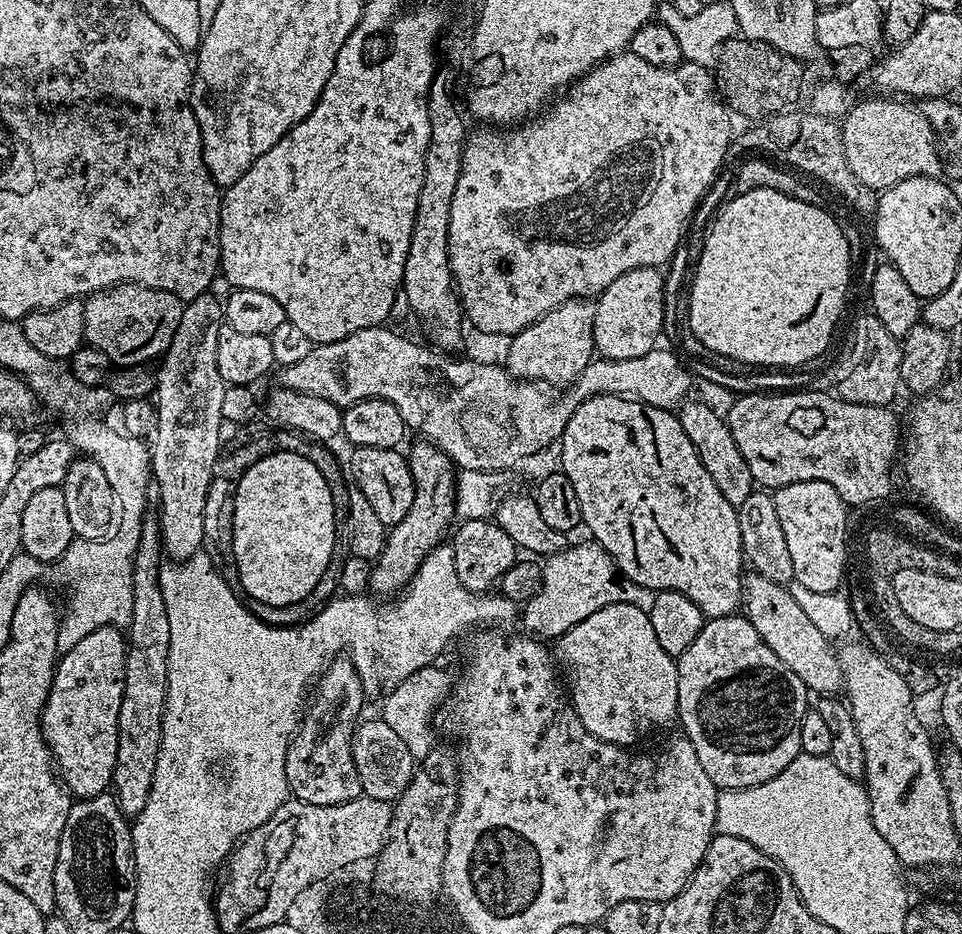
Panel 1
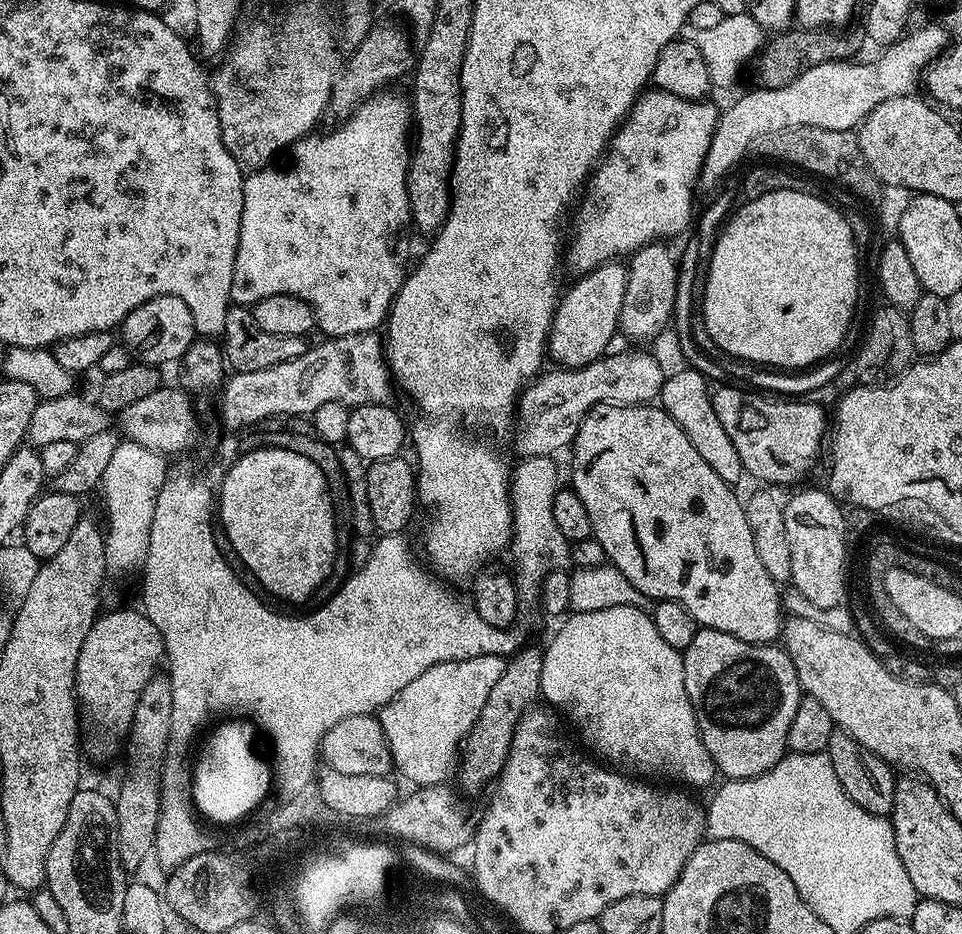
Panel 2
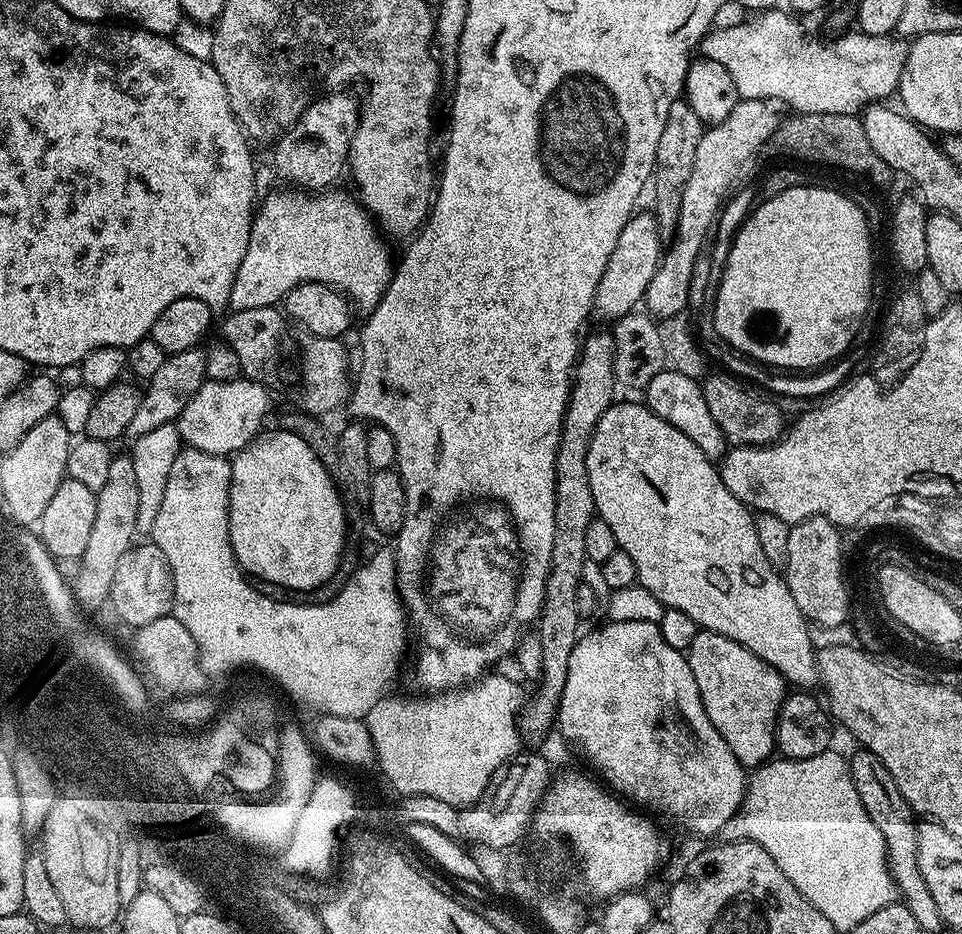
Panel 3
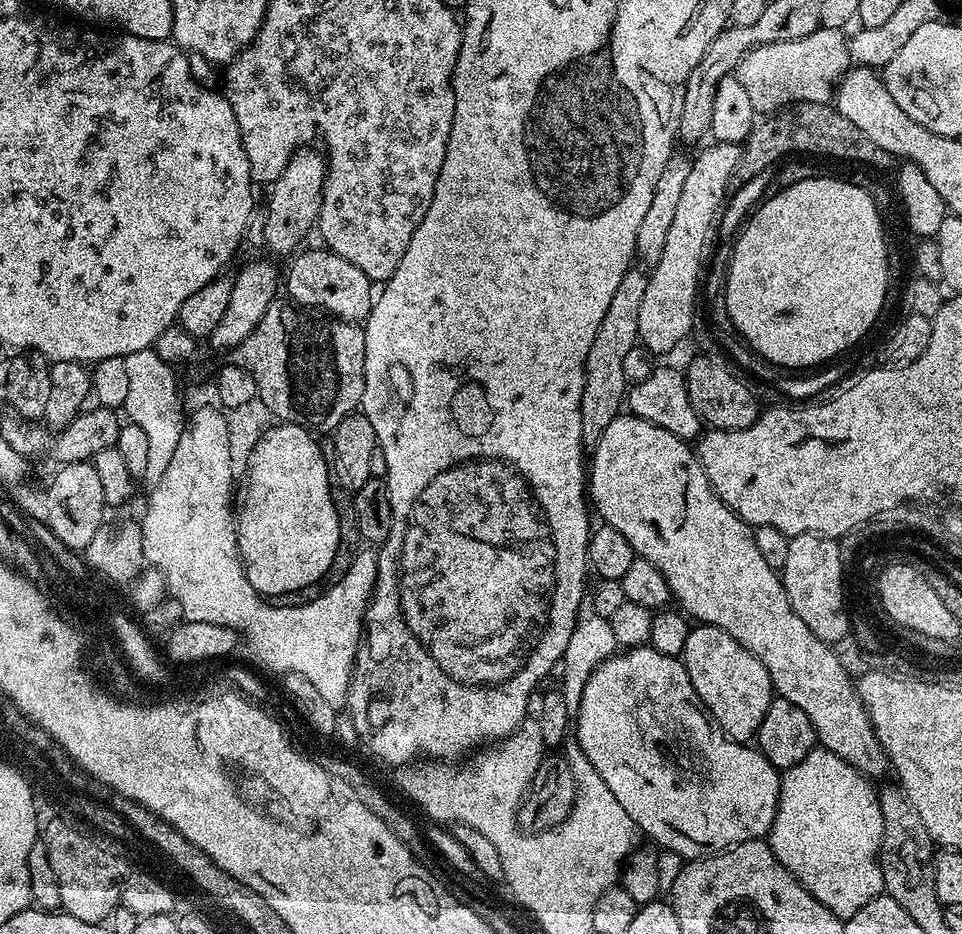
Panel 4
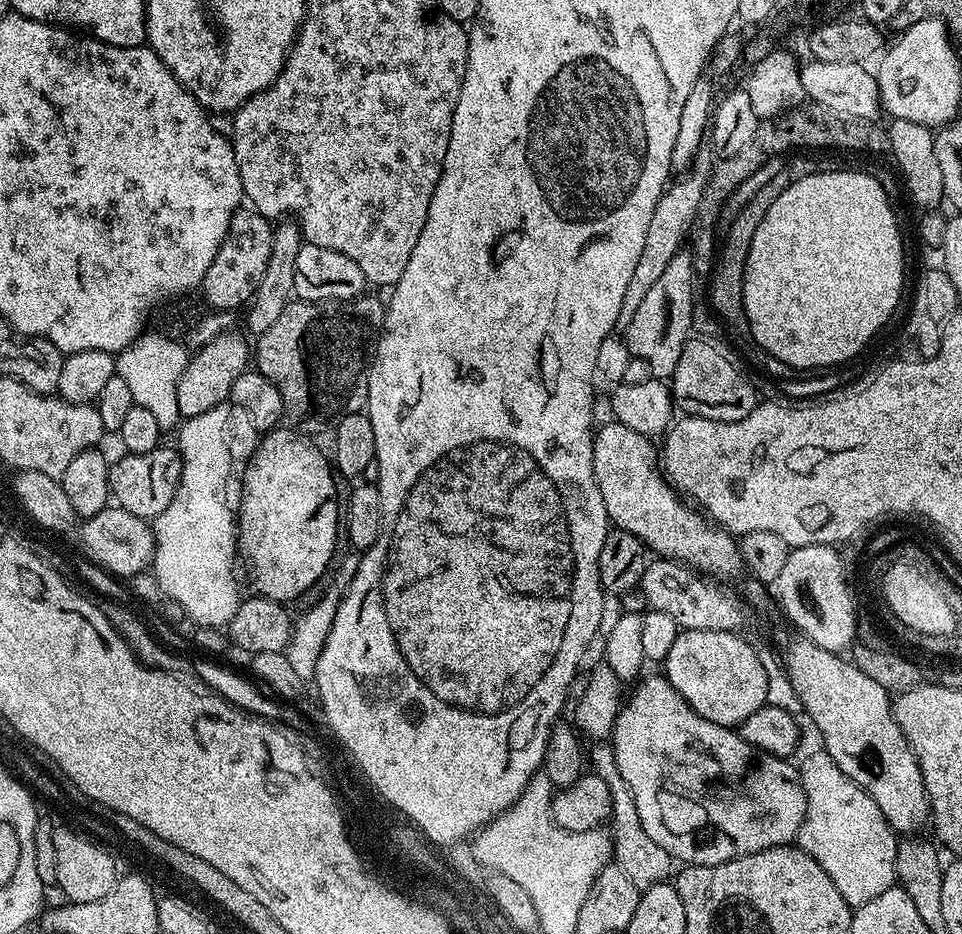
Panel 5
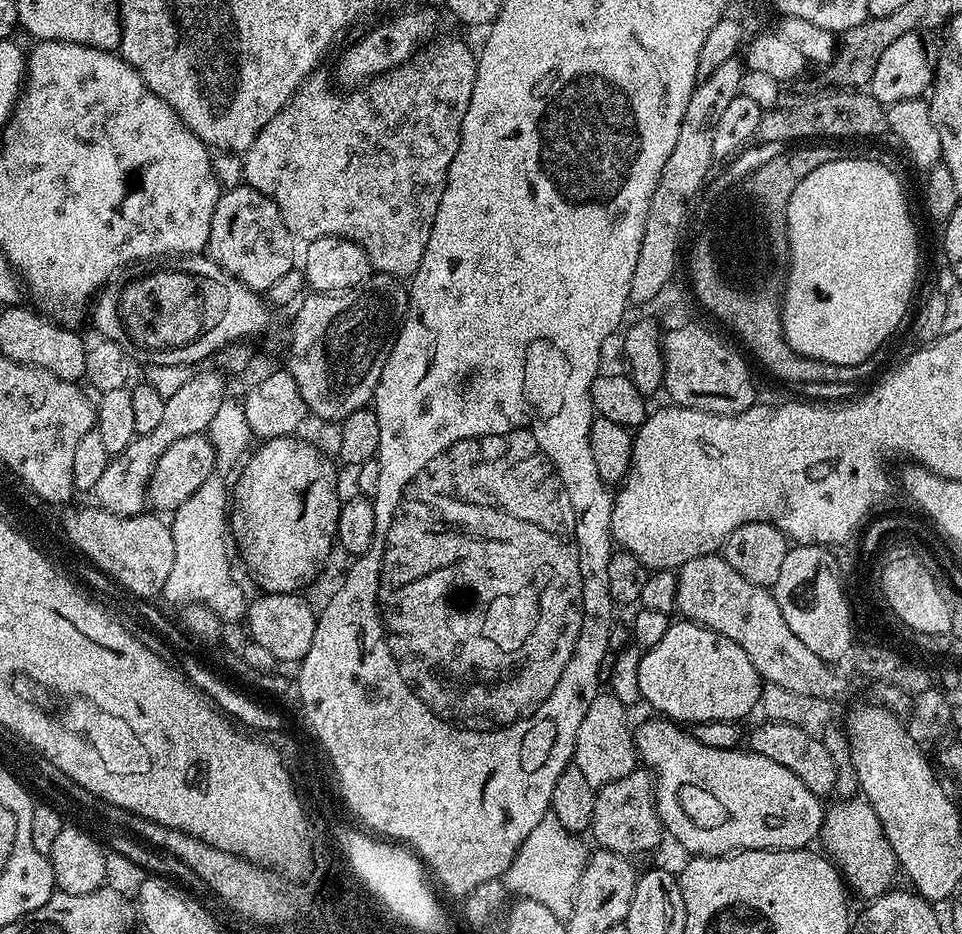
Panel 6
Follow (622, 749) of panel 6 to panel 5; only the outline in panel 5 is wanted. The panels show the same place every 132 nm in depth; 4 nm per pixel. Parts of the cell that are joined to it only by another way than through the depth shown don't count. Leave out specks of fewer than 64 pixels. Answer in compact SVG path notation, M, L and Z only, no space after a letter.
M596 744L593 746L596 747L588 754L591 771L603 778L612 796L610 835L613 839L614 862L629 875L630 882L634 883L634 886L638 887L640 891L644 891L652 885L663 883L671 875L672 869L670 870L670 868L672 864L674 865L672 857L666 850L662 850L656 842L653 842L650 834L643 829L637 806L634 804L633 794L630 793L630 788L623 781L622 774L618 773L611 745Z

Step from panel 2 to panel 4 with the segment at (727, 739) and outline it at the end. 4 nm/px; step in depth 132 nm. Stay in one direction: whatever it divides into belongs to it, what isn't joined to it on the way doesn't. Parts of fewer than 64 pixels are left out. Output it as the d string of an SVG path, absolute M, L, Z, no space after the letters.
M697 623L689 631L682 659L686 674L690 674L690 682L694 682L694 690L698 690L698 698L702 698L720 729L731 740L751 741L758 726L762 726L762 718L766 718L766 710L774 698L772 679L766 666L762 666L746 646L730 638L726 630L702 623Z

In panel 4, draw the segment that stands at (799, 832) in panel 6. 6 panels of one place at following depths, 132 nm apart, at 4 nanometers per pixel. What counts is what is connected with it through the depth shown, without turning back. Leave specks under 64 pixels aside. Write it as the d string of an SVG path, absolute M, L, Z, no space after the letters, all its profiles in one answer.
M651 646L617 651L608 660L602 661L590 674L585 689L582 690L580 708L574 713L574 732L575 728L575 743L579 744L581 750L585 752L591 765L597 768L598 774L602 776L611 793L618 798L622 810L626 810L634 818L637 829L643 835L645 832L661 849L674 851L685 861L698 860L705 856L712 856L715 852L725 852L727 848L732 848L735 844L767 837L768 832L772 829L772 823L778 810L781 773L755 747L739 740L731 740L720 729L720 725L712 719L712 715L705 708L702 698L698 698L698 690L694 690L694 682L690 682L690 674L686 674L683 659L670 654L660 654Z

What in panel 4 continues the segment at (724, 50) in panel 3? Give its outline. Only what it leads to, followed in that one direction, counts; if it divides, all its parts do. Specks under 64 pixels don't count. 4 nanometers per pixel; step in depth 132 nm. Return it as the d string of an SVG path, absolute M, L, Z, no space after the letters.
M823 28L806 38L762 44L742 58L738 75L757 114L775 114L793 104L827 104L850 68L849 41L839 28Z

